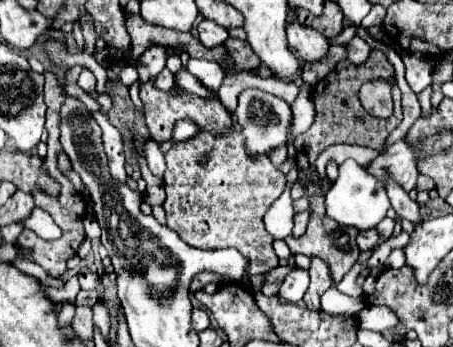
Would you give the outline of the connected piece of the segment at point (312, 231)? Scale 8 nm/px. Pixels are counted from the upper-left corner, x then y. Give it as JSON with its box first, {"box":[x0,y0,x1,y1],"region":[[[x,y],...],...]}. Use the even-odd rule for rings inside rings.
{"box":[284,185,359,283],"region":[[[309,185],[307,191],[313,193],[311,199],[309,199],[309,209],[311,209],[311,219],[309,219],[309,227],[305,231],[305,235],[301,237],[295,237],[292,234],[287,236],[284,241],[289,245],[289,249],[293,253],[305,253],[309,257],[319,257],[319,259],[325,259],[325,263],[329,265],[329,271],[331,271],[331,279],[335,283],[339,283],[343,279],[343,275],[357,263],[359,259],[359,247],[355,243],[359,231],[357,229],[351,229],[351,227],[341,227],[339,223],[335,223],[333,219],[329,219],[325,215],[325,205],[323,205],[323,195],[319,193],[317,189],[319,185]]]}

